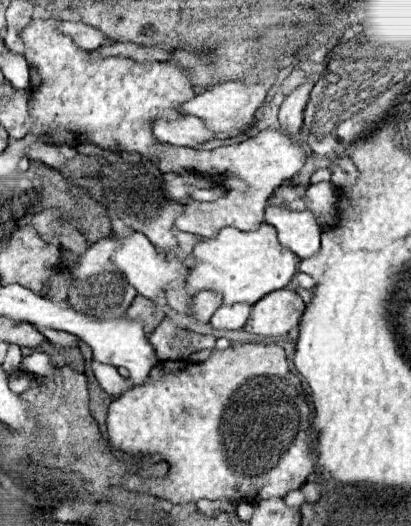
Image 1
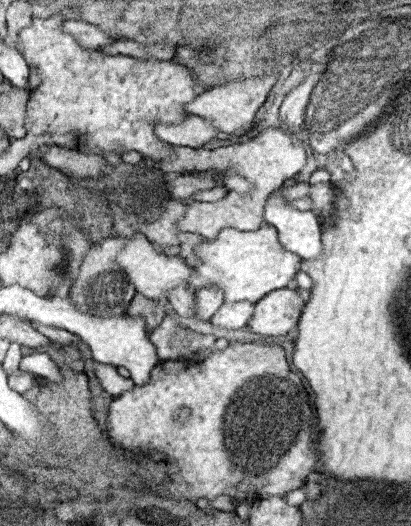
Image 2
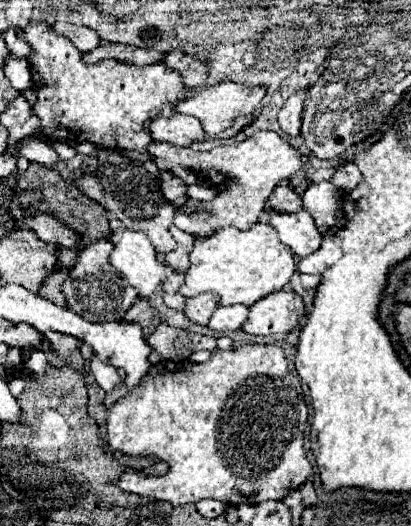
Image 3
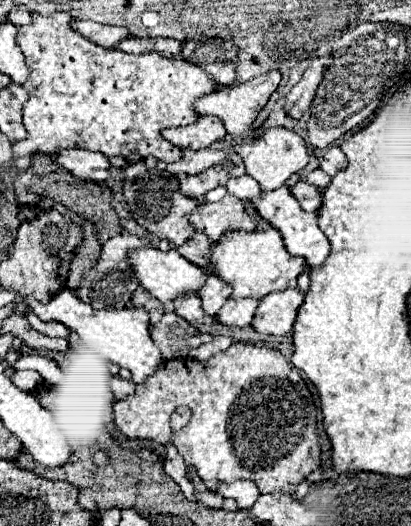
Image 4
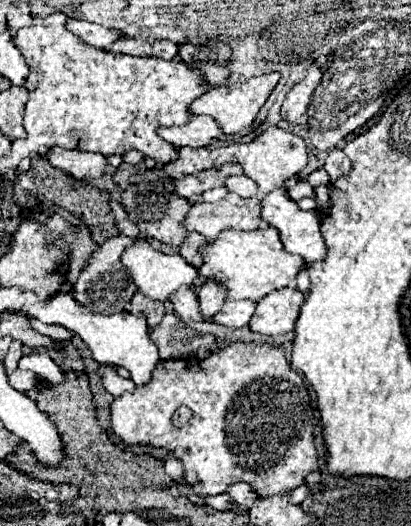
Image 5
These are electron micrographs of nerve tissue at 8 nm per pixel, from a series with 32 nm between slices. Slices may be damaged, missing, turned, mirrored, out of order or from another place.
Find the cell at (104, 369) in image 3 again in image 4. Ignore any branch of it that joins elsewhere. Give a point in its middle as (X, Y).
(119, 387)

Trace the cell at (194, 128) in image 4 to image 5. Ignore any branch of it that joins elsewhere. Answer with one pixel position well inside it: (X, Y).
(199, 132)

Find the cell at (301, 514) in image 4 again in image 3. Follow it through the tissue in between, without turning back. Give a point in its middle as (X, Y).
(273, 523)

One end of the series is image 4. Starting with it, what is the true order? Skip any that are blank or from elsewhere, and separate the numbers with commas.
4, 5, 2, 1, 3

